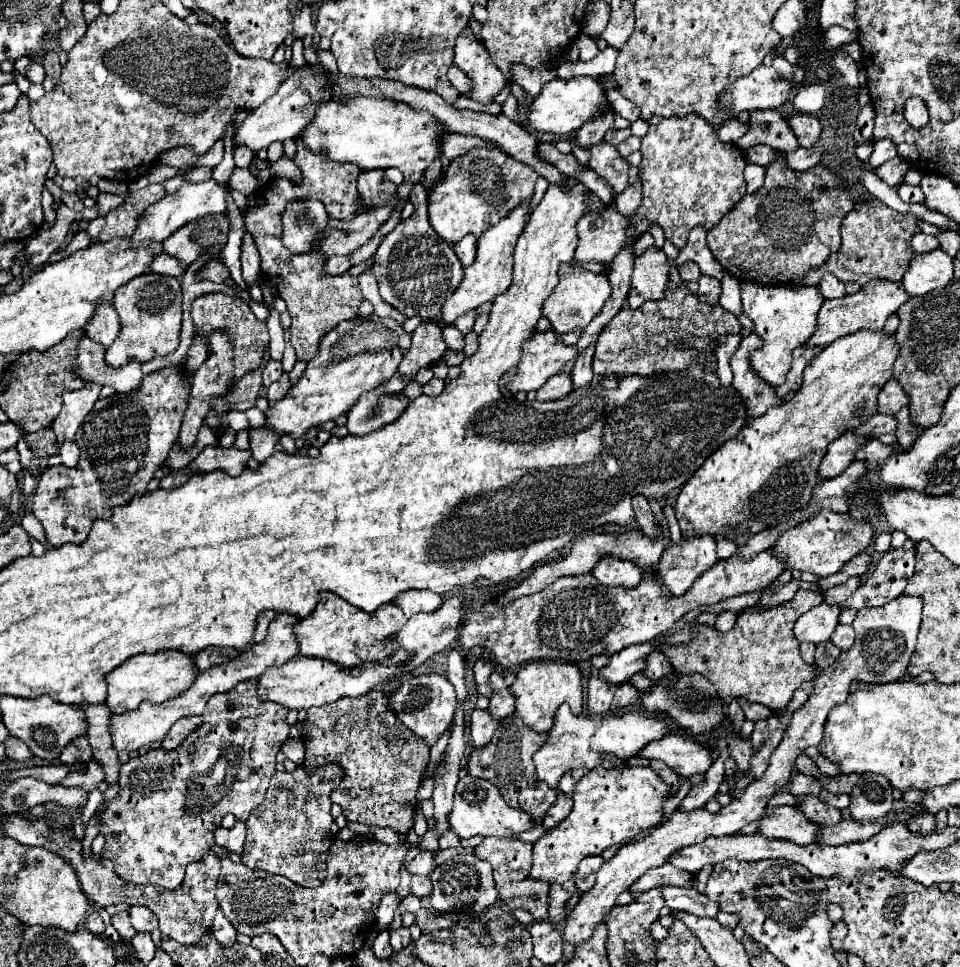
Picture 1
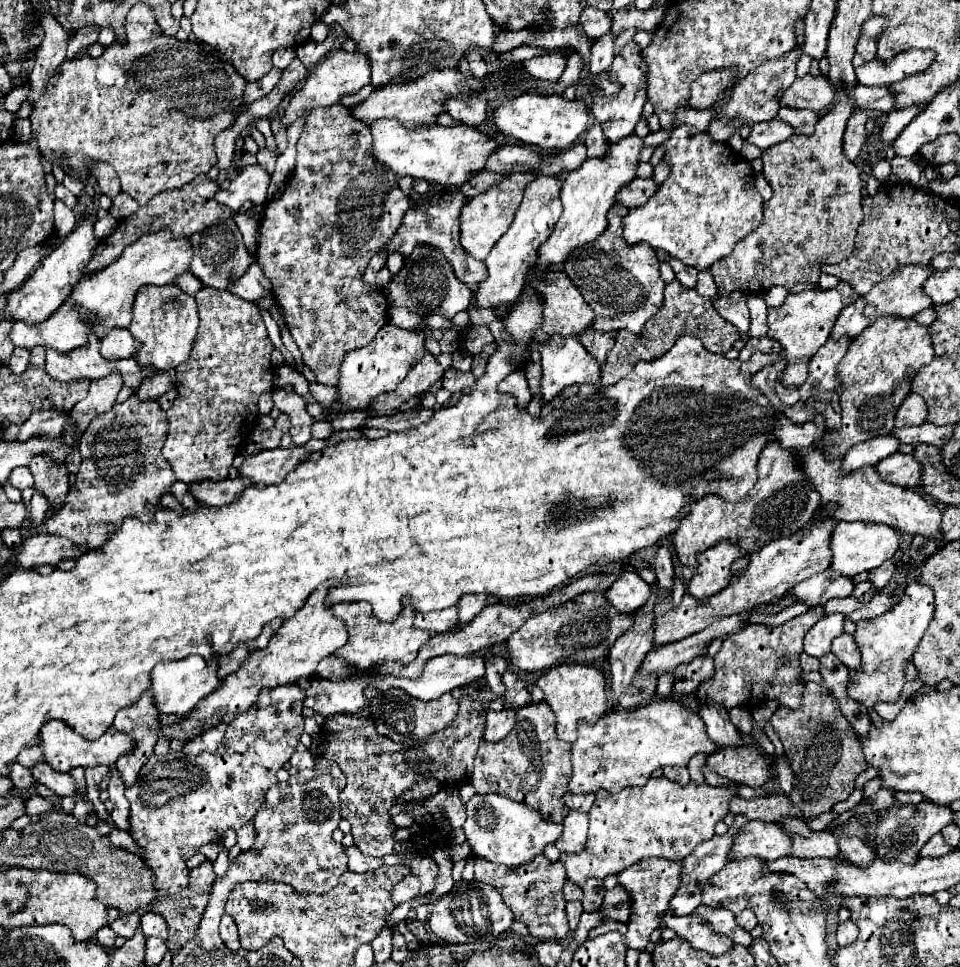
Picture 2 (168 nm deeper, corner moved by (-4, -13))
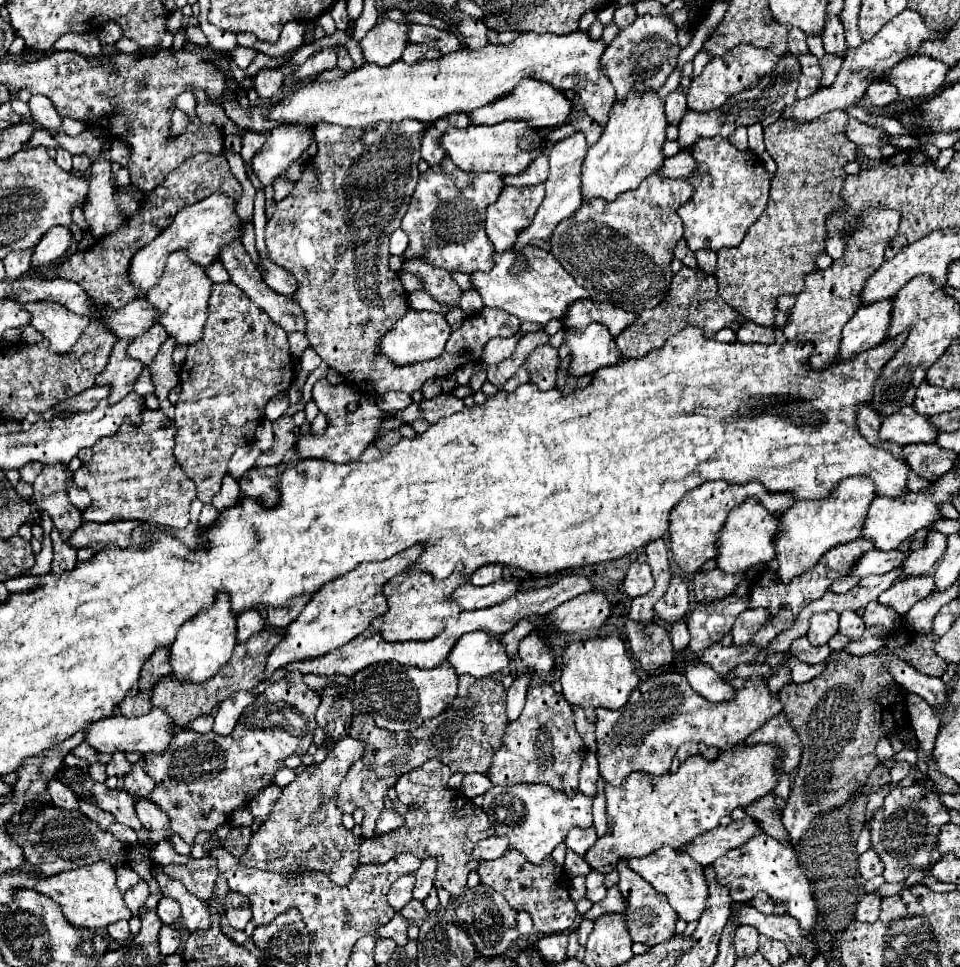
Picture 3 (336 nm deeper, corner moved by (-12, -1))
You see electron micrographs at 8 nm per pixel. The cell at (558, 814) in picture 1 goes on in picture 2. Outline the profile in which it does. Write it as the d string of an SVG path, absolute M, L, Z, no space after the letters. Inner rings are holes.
M568 812L562 826L564 826L564 830L562 830L562 836L556 842L556 848L560 852L568 852L568 854L580 852L586 844L588 816L584 812Z

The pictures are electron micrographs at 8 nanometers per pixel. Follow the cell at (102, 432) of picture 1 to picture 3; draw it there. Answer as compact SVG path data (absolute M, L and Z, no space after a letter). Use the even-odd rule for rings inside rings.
M144 410L142 412L142 426L134 428L130 424L124 424L120 432L114 438L102 438L96 442L92 452L92 460L84 464L80 470L74 472L74 482L88 490L92 496L92 506L82 512L84 520L92 522L116 522L116 520L144 520L152 522L156 526L172 526L172 528L184 528L190 518L188 510L192 500L196 498L196 486L194 482L182 472L174 458L174 436L176 428L174 424L164 416L162 410Z

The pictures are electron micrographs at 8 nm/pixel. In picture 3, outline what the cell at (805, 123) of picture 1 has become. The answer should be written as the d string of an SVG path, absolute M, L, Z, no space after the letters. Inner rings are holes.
M800 76L798 90L796 90L796 96L798 96L798 98L808 98L808 96L812 96L816 90L818 90L818 80L816 80L816 78Z

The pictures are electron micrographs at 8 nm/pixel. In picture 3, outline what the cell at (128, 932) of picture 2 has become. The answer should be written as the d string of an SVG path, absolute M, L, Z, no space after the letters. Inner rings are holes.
M140 880L136 886L128 888L126 894L124 894L124 902L128 906L128 910L138 916L138 910L142 908L142 904L146 902L146 898L150 896L150 890L148 890L148 884L144 880Z

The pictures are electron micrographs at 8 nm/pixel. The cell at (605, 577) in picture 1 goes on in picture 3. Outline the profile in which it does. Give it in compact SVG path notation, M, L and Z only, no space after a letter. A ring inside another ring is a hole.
M634 562L628 568L626 578L624 578L624 590L628 592L628 596L636 598L636 596L648 594L652 588L654 588L654 578L652 578L652 572L650 572L650 566Z

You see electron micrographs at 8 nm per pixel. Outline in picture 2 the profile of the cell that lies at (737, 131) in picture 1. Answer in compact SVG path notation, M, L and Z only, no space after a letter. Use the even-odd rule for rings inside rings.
M778 118L770 120L770 122L758 122L752 126L752 132L750 136L746 138L746 142L758 146L760 150L766 150L786 138L792 136L792 128L784 122L780 122Z

